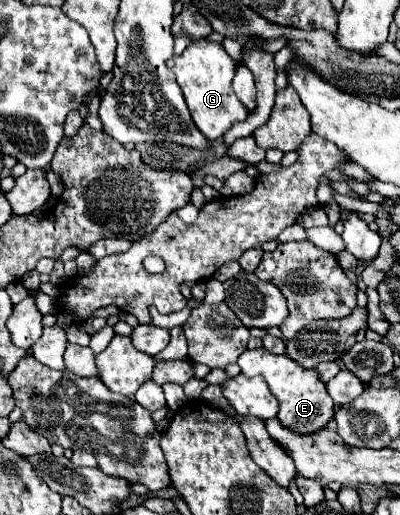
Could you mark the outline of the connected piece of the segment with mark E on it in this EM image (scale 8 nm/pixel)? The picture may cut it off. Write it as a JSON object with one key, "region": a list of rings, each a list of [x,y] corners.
{"region":[[[263,348],[257,350],[245,350],[239,356],[239,366],[243,376],[263,376],[269,384],[271,392],[277,396],[279,412],[277,418],[285,428],[291,428],[291,432],[299,434],[315,434],[319,428],[327,428],[327,424],[333,420],[333,400],[327,394],[325,384],[319,380],[315,368],[303,368],[295,364],[289,356],[277,356]]]}

